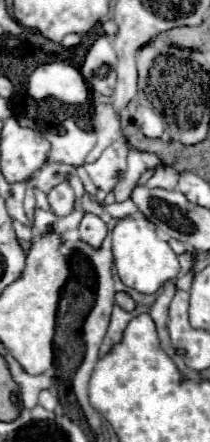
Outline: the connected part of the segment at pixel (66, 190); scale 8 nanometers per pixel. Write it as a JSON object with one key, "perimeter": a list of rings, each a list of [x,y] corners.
{"perimeter":[[[67,181],[53,187],[47,193],[47,199],[49,199],[51,211],[57,213],[57,215],[69,215],[75,209],[75,195],[73,195],[73,189]]]}

